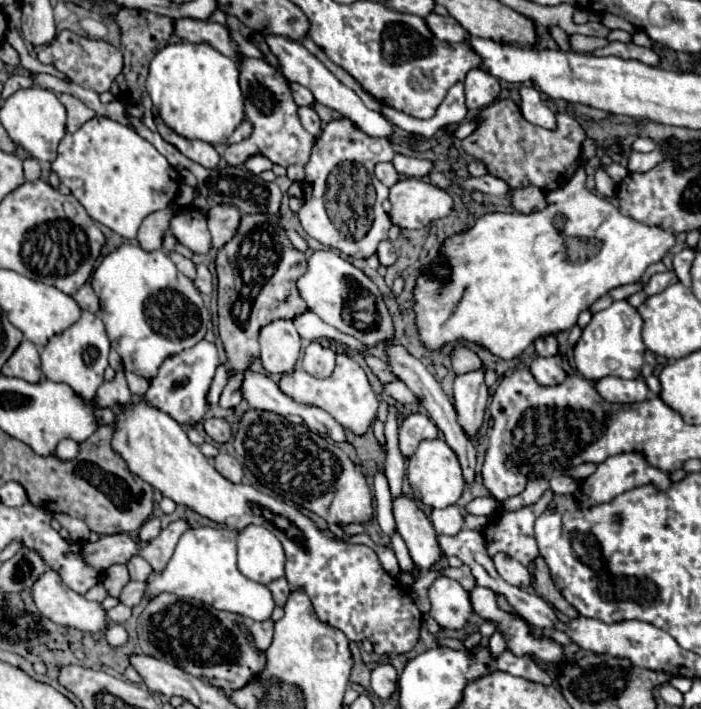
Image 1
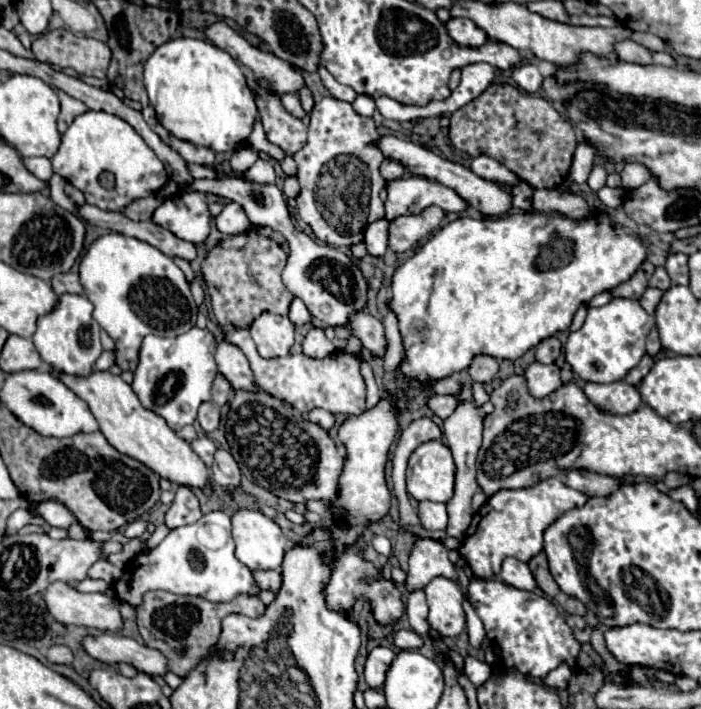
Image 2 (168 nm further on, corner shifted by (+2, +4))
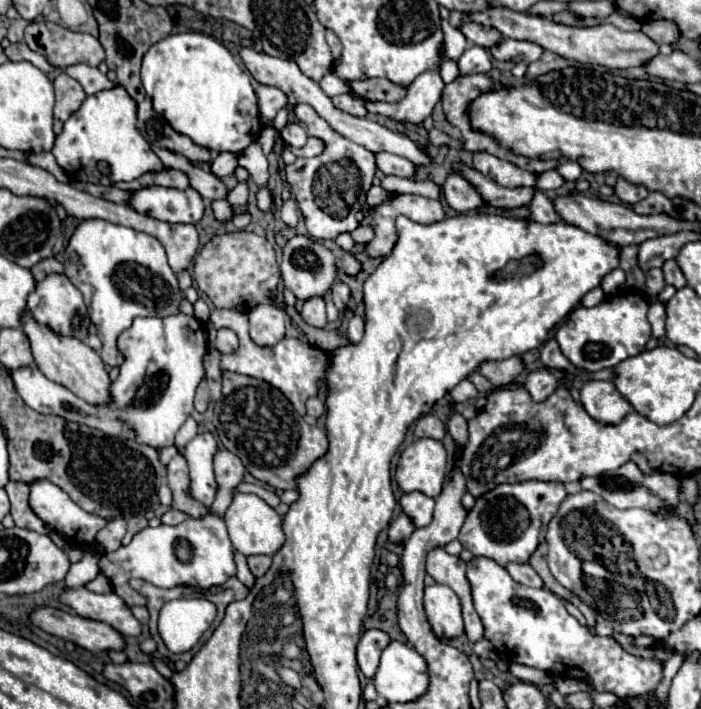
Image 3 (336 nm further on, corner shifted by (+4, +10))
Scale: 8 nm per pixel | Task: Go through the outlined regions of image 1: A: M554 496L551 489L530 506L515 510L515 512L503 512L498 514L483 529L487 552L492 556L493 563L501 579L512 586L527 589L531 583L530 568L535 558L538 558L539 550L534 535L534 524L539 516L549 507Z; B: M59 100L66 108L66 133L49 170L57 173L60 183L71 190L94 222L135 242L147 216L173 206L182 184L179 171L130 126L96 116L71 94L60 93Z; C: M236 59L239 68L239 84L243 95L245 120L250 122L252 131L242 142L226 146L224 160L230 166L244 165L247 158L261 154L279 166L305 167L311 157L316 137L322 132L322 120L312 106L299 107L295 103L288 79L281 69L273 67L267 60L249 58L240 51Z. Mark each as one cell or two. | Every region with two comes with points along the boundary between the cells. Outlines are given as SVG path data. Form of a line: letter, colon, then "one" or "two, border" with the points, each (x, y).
A: two, border (492, 556), (498, 551), (504, 551), (528, 567)
B: two, border (95, 117), (85, 121), (75, 131), (66, 132)
C: two, border (299, 107), (297, 115), (300, 123), (315, 137)

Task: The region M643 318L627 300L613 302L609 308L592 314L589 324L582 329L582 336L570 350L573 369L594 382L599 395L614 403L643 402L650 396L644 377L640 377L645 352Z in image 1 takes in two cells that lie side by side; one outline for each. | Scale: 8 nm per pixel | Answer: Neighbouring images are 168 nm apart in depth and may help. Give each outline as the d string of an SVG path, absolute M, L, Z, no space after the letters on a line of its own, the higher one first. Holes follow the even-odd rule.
M627 300L613 302L609 308L592 314L589 324L582 329L582 336L574 349L570 350L573 369L594 383L607 376L618 376L621 379L640 377L645 352L643 342L643 318Z
M607 376L594 383L594 387L602 398L614 403L643 402L651 394L644 377L621 379Z

